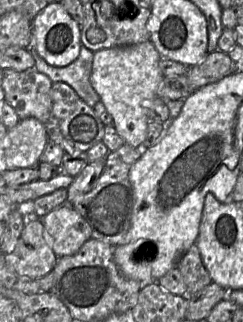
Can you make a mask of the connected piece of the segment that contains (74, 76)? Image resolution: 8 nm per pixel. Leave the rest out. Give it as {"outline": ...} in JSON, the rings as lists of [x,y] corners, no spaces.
{"outline":[[[82,45],[77,59],[65,67],[52,66],[41,58],[35,49],[29,51],[35,59],[34,68],[48,76],[53,83],[67,83],[91,107],[100,101],[100,97],[91,83],[93,51]]]}

